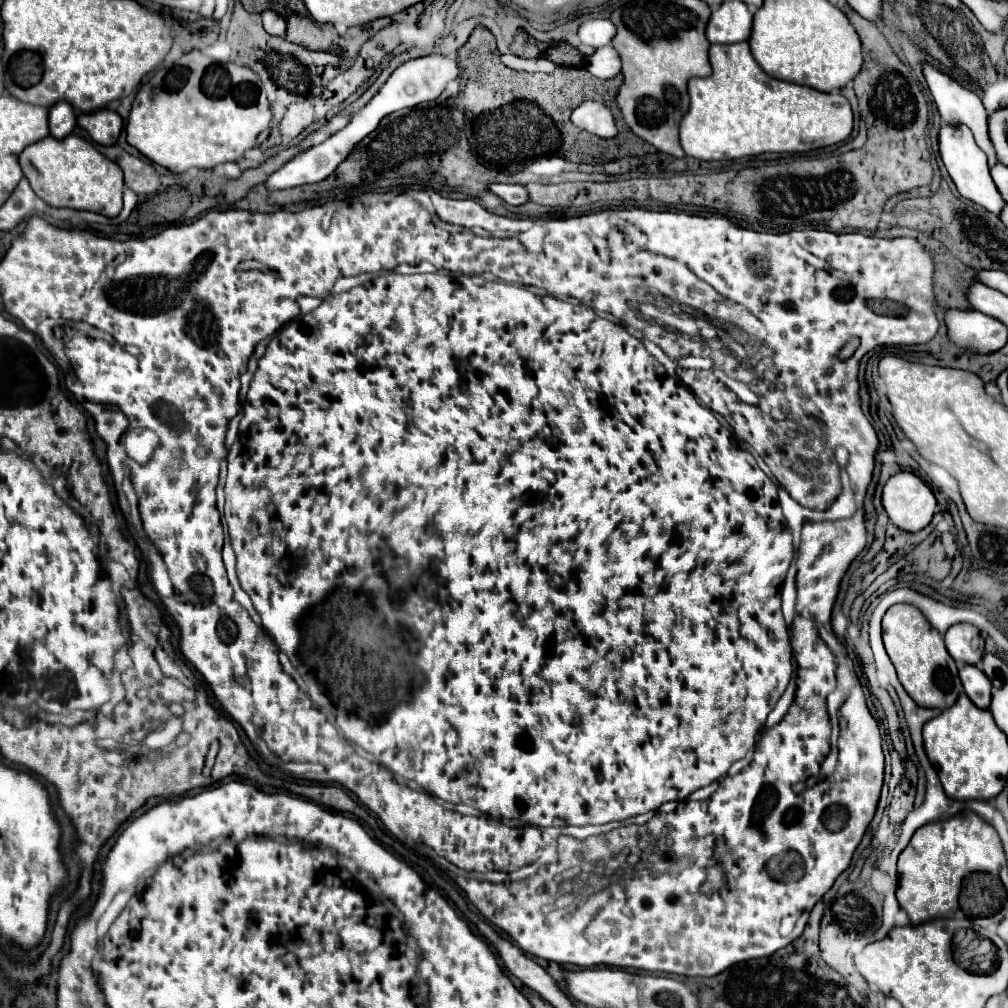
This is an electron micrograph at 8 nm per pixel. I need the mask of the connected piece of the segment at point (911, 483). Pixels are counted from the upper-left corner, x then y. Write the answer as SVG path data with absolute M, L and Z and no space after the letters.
M898 472L884 486L882 506L894 526L906 532L918 532L930 524L936 498L918 476Z

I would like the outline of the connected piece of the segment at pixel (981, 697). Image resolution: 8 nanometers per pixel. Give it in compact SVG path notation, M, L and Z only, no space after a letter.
M964 666L960 670L960 680L964 686L964 692L978 708L990 706L990 680L978 666Z

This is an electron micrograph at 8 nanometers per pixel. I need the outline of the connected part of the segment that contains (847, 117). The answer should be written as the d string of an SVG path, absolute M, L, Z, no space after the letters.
M748 42L712 44L710 64L714 68L712 76L692 78L688 82L690 110L680 122L680 142L686 156L698 160L736 160L764 152L808 152L838 144L852 134L852 108L840 92L818 92L808 86L798 86L768 76L754 60Z

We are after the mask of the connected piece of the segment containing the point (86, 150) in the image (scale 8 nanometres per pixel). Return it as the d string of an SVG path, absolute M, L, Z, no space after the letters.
M70 134L64 140L46 136L44 140L30 144L20 154L20 166L28 178L32 190L54 208L88 210L102 216L118 216L122 210L122 174L116 162L104 158L90 142Z

